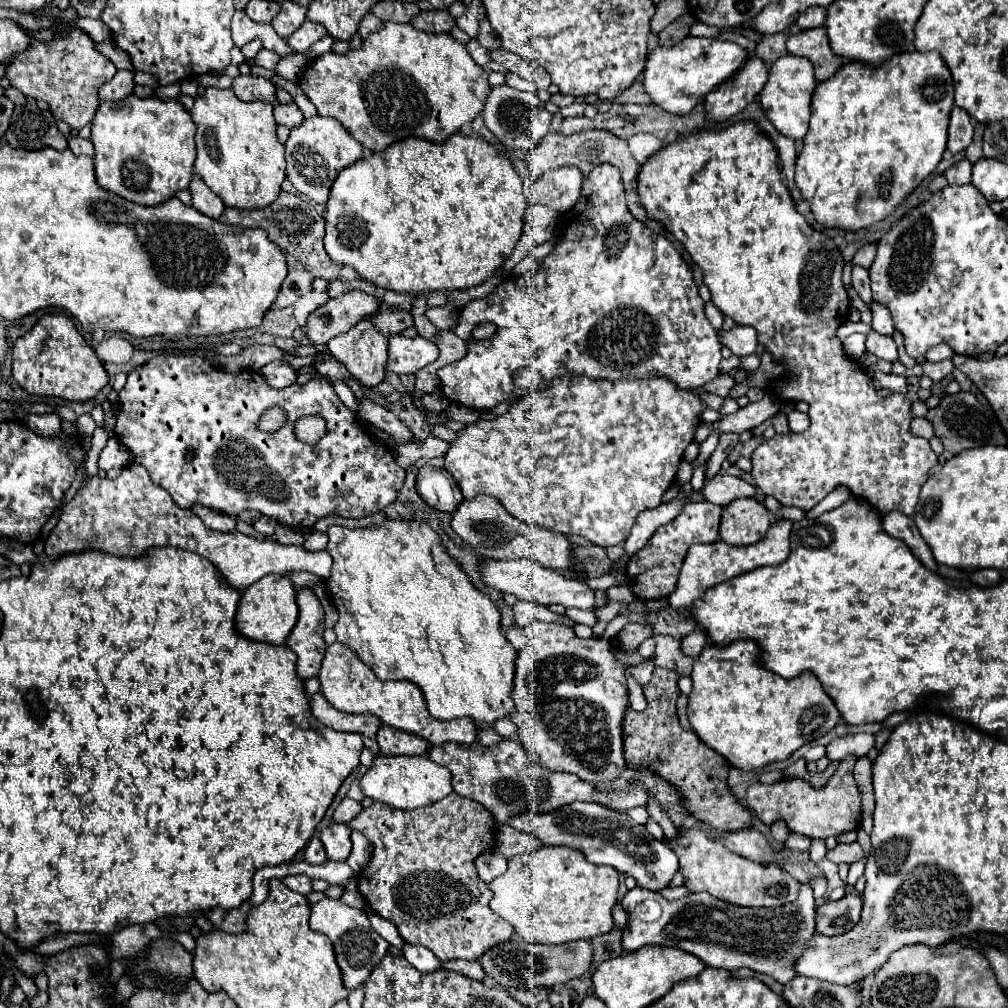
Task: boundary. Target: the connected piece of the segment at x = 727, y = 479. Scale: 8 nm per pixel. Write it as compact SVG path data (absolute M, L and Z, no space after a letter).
M716 475L712 479L706 479L702 493L706 501L726 507L738 497L756 497L756 487L734 475Z

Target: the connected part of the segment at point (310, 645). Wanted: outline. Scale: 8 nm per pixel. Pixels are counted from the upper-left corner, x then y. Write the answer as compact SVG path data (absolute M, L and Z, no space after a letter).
M300 589L296 603L298 621L286 639L286 647L290 647L298 655L298 677L308 679L318 675L320 663L326 653L326 643L322 639L324 611L310 589Z

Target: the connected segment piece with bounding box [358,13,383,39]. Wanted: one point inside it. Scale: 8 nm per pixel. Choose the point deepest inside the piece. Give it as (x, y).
(370, 23)

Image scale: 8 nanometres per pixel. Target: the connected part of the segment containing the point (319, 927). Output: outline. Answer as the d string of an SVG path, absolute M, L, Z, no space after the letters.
M322 899L318 903L312 905L312 913L310 913L310 929L312 931L320 931L324 935L328 935L334 943L336 949L336 961L342 969L344 975L344 985L348 989L356 989L358 985L362 985L374 965L378 965L380 957L384 957L388 953L388 941L384 941L370 925L368 917L364 915L364 911L358 911L354 907L348 907L344 901L340 899Z

